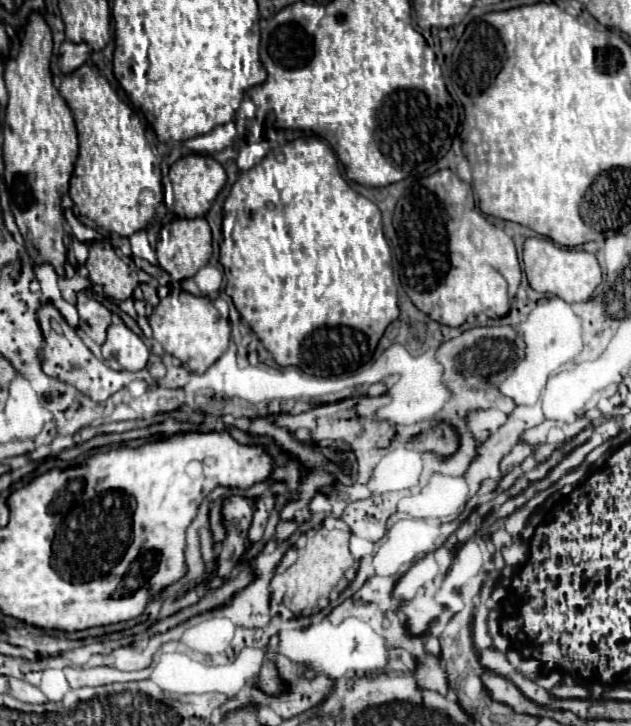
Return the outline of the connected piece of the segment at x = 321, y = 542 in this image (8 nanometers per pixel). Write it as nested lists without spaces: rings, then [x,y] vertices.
[[[324,531],[322,535],[316,535],[316,539],[310,539],[304,549],[298,551],[298,561],[286,571],[286,595],[284,605],[290,611],[302,611],[306,607],[314,607],[320,597],[328,597],[330,591],[338,585],[338,581],[344,577],[344,573],[352,567],[352,555],[348,551],[348,531]]]

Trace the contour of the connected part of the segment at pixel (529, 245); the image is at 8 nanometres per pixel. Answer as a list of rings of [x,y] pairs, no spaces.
[[[530,237],[524,243],[524,267],[528,283],[534,291],[540,293],[552,293],[562,297],[568,303],[588,301],[594,293],[594,289],[602,281],[602,269],[596,259],[596,255],[582,251],[582,249],[564,249],[558,247],[554,241],[546,237]]]

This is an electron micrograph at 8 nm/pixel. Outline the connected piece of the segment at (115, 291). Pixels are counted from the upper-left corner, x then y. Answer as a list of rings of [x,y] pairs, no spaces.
[[[90,243],[90,257],[86,261],[90,271],[90,281],[104,287],[104,293],[114,299],[130,299],[136,287],[136,277],[132,269],[114,253],[112,245]]]

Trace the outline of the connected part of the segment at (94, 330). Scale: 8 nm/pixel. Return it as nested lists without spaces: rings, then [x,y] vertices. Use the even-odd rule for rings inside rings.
[[[84,293],[78,295],[76,307],[80,315],[80,329],[84,329],[92,341],[102,345],[106,339],[106,329],[112,323],[112,313],[96,299],[88,299]]]

